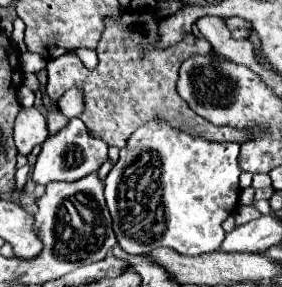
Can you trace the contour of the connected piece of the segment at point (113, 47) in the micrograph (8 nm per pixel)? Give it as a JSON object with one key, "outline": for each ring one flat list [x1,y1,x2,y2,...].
{"outline":[[125,17,109,19,105,21,107,29,97,45,97,57,99,65,89,71,75,53,61,55,47,63,49,81,47,81,47,94,53,101,57,101,71,87,81,87,85,91,85,113,79,117,89,133,107,145,115,145,119,149,125,147,131,133,143,125,145,121,153,117,165,117,167,121,173,121,173,125,185,125,191,133,197,133,201,137,209,137,209,141,247,141,249,137,259,137,257,131,239,131,229,127,217,127,209,125,203,117,193,113,185,101,177,95,175,83,181,63,191,57,193,53,207,55,211,53,211,45,205,39,199,39,195,35,187,35,181,43,157,51,153,49,153,41,157,39,155,31,149,31,149,35,143,35,135,27,125,27]]}

